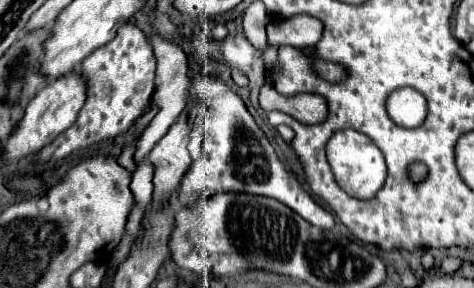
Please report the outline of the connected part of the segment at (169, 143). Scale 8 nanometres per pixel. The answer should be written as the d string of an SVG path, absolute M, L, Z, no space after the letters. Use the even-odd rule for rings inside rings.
M186 115L178 117L178 121L168 129L168 133L156 143L156 147L148 155L148 159L156 167L154 173L156 203L176 199L180 179L192 163L192 157L186 149L190 141L190 131L192 131L190 119Z

